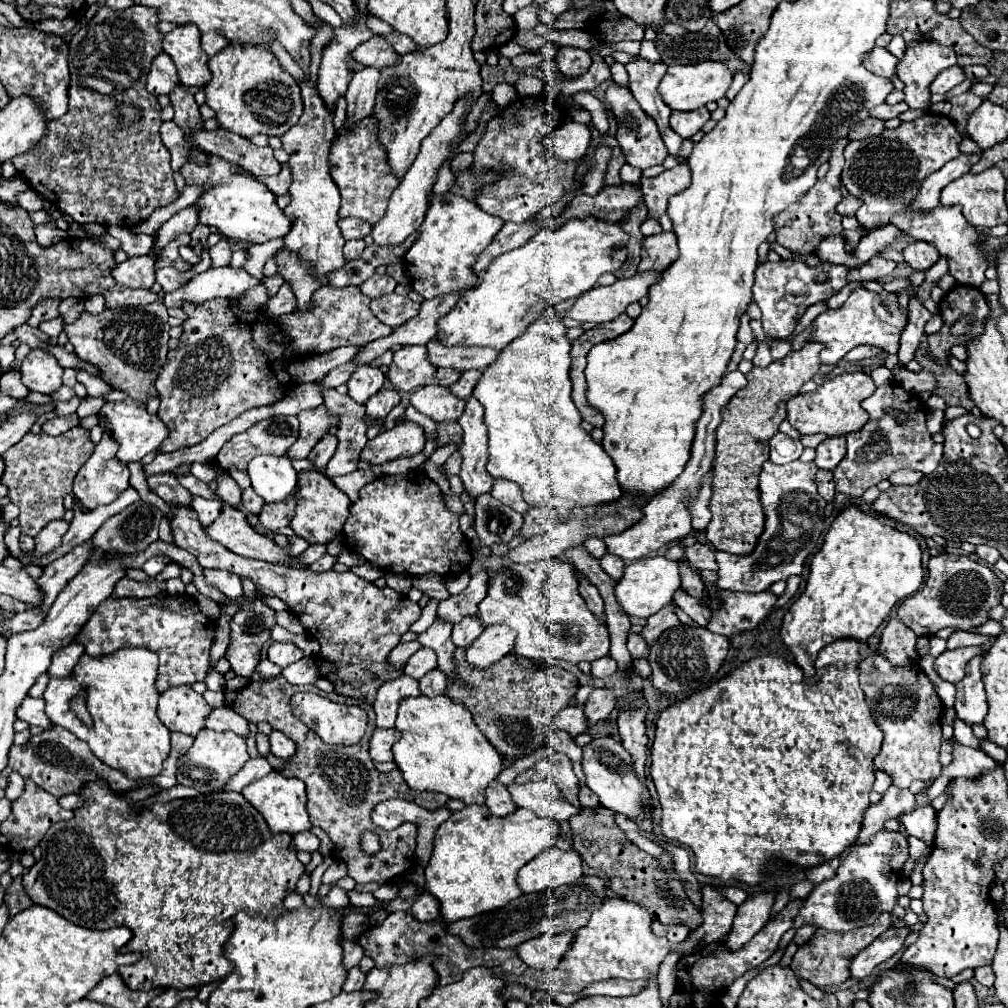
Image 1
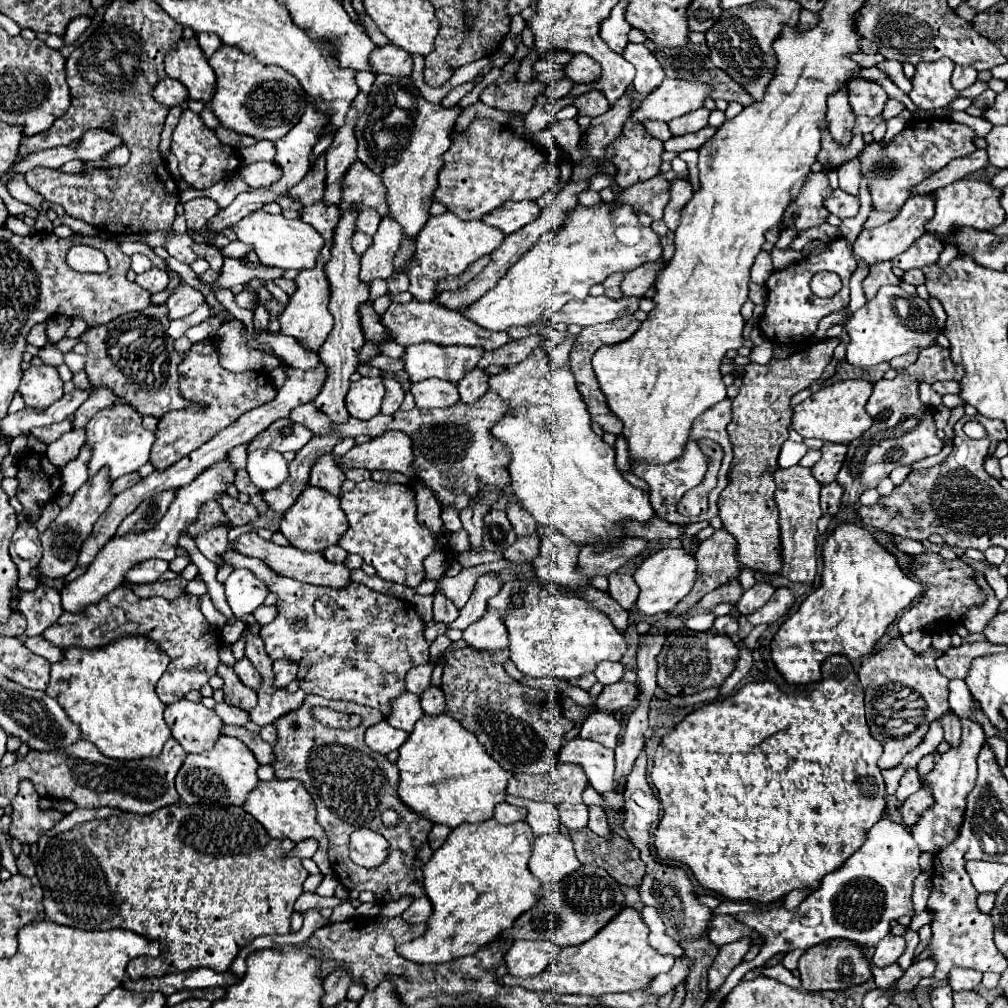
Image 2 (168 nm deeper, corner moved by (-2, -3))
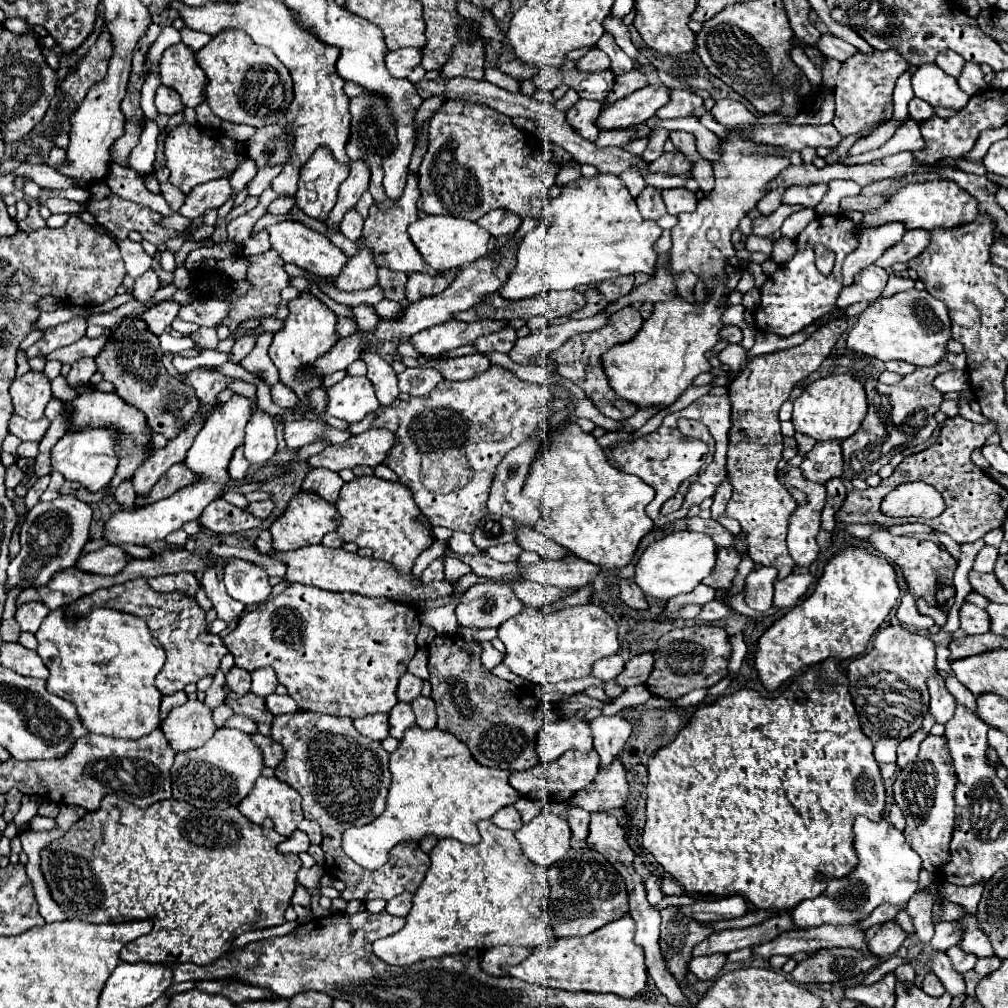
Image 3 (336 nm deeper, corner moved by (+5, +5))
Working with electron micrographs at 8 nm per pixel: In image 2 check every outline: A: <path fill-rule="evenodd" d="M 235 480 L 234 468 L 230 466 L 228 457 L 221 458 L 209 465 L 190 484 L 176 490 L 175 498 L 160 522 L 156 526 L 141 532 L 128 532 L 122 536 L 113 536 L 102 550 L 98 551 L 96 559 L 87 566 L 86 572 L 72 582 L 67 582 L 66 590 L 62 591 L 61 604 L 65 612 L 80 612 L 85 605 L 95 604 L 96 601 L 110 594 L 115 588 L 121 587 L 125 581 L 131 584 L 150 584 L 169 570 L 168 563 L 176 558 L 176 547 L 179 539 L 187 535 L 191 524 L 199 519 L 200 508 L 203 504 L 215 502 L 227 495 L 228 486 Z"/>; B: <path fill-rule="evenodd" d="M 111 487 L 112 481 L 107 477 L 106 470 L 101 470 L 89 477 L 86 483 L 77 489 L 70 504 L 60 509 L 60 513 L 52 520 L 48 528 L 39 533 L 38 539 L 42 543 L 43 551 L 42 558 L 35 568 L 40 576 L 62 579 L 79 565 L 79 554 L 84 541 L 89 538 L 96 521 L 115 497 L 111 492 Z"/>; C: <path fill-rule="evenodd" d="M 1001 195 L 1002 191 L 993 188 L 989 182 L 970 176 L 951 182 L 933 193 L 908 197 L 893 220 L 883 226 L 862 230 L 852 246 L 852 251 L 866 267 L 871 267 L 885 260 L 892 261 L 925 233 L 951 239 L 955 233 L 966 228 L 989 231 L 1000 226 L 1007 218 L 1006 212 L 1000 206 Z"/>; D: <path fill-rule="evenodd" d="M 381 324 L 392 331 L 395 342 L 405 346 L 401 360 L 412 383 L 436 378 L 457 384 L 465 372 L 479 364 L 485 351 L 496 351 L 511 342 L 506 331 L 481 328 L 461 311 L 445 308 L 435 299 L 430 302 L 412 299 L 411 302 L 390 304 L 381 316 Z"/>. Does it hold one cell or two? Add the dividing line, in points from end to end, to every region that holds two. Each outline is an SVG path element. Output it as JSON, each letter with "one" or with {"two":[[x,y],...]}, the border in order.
{"A":{"two":[[168,562],[159,558],[144,559],[130,567],[123,574],[124,581]]},"B":"one","C":{"two":[[933,193],[933,212],[924,225],[925,232]]},"D":{"two":[[405,347],[420,341],[431,341],[442,344],[480,345],[485,350]]}}

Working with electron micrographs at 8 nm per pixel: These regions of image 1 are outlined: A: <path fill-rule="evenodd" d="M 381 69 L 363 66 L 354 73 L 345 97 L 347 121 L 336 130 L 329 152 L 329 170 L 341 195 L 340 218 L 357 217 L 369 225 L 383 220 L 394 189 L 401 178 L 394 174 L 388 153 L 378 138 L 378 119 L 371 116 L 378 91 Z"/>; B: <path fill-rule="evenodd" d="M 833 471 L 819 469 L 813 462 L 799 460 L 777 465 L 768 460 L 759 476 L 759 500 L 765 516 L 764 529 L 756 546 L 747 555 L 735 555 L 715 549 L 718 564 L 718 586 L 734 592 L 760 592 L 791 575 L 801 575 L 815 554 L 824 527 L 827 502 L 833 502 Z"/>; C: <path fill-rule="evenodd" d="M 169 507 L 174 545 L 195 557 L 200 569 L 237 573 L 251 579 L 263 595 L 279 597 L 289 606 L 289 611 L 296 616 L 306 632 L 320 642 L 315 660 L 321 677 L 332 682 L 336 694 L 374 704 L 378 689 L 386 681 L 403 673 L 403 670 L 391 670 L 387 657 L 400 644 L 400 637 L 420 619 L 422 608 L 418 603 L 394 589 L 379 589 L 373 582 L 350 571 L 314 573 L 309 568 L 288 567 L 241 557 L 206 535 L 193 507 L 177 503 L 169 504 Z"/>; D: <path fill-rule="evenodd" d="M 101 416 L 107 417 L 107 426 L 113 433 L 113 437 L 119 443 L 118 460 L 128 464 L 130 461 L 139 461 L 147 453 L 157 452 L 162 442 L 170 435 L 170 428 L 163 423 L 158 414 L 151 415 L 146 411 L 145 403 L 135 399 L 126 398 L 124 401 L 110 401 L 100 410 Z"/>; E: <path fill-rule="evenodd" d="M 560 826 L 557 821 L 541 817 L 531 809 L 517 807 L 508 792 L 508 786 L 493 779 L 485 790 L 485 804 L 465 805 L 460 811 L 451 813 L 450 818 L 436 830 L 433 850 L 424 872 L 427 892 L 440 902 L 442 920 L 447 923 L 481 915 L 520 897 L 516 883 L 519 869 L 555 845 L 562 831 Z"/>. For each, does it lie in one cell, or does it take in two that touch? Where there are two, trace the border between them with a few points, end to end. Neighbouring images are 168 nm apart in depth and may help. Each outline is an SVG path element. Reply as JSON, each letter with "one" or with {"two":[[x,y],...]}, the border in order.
{"A":{"two":[[370,115],[368,114],[355,120],[347,127],[342,126]]},"B":{"two":[[818,468],[814,474],[813,481],[817,492],[827,501]]},"C":"one","D":"one","E":{"two":[[485,804],[496,815],[505,815],[517,807]]}}

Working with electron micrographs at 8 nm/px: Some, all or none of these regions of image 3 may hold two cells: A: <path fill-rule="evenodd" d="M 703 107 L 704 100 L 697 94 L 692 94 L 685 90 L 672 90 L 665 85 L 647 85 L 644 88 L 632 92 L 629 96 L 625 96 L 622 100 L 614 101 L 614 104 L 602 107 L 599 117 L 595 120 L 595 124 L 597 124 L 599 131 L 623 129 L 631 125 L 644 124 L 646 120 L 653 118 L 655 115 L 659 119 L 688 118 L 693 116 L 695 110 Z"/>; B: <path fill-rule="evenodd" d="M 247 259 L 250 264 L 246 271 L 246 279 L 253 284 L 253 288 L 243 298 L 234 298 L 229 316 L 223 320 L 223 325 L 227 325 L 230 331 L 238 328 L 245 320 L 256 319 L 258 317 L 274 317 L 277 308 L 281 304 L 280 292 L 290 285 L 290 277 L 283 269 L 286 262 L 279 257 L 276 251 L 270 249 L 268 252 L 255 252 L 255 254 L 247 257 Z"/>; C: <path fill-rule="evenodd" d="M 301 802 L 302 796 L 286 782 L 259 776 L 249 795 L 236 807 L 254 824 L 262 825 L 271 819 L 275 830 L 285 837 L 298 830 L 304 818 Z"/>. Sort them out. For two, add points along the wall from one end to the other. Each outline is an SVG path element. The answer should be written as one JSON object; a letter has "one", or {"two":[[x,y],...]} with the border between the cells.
{"A":{"two":[[670,89],[668,102],[656,115]]},"B":"one","C":"one"}

